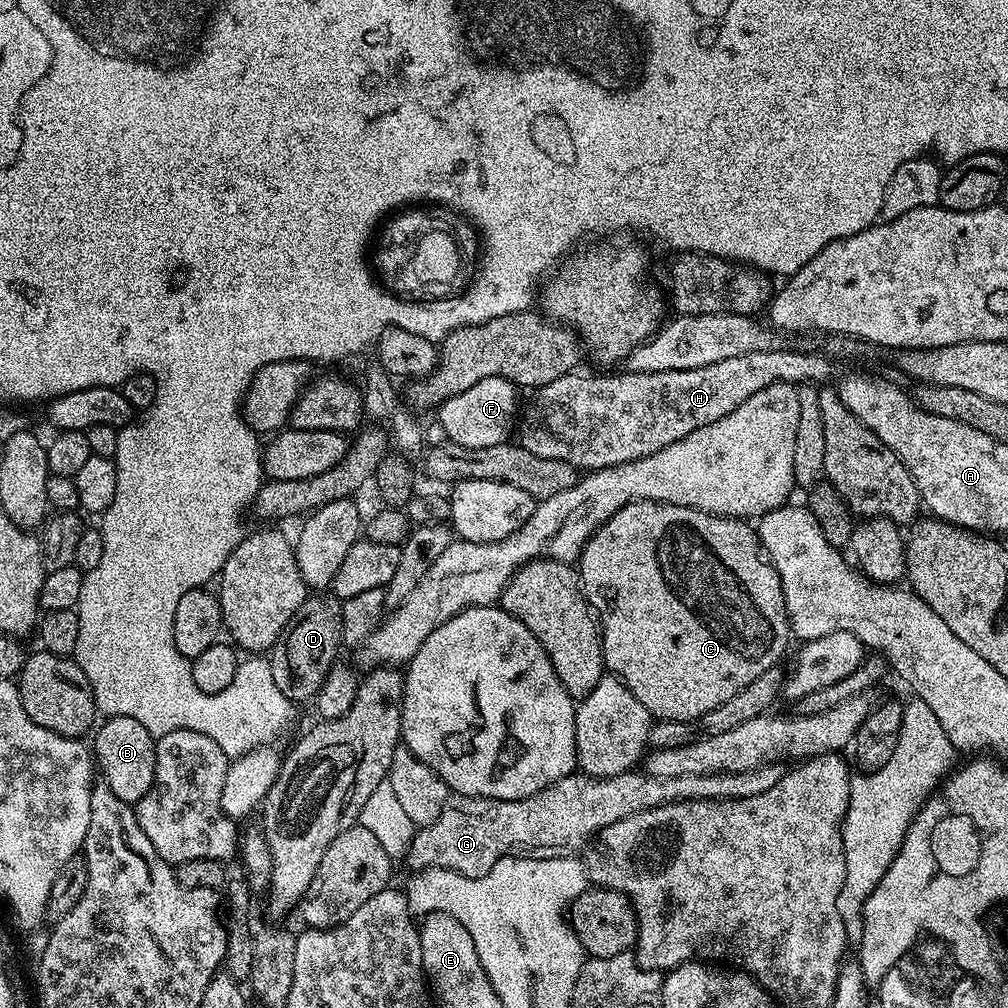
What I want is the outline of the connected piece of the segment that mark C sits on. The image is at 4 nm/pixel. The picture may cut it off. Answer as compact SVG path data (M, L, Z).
M633 500L622 506L611 518L597 528L590 539L584 543L578 561L578 575L584 599L589 608L598 617L600 630L600 649L604 651L604 667L611 675L617 676L646 706L646 710L656 720L690 720L695 722L702 714L714 710L714 706L722 706L722 702L734 698L738 690L750 686L758 674L766 674L766 670L777 667L781 662L780 655L788 648L790 629L788 611L784 605L782 582L774 570L774 566L762 551L757 529L751 523L734 516L712 516L708 512L700 512L696 508L659 504L653 500Z

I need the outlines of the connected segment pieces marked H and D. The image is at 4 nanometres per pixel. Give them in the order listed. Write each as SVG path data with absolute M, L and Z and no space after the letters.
M785 346L778 350L754 350L754 354L738 354L738 358L726 358L722 362L714 362L714 366L702 366L698 370L666 370L658 374L621 370L617 376L579 376L579 371L573 370L567 376L554 378L554 382L546 382L546 386L537 388L531 393L532 401L525 408L523 405L522 415L518 420L518 443L526 450L530 450L530 454L538 454L538 458L558 458L558 462L570 462L570 466L574 466L577 470L609 468L641 460L650 454L658 454L658 450L666 450L666 446L686 438L686 434L694 434L694 430L698 430L702 426L710 426L710 422L718 422L718 418L726 418L726 414L730 414L730 410L738 410L738 406L742 406L742 402L746 402L746 398L754 398L754 394L758 394L758 390L766 390L766 386L774 386L775 384L827 385L831 381L828 379L832 376L833 361L827 355L817 352L799 352L798 349L791 348L791 346Z
M312 594L304 599L302 606L290 618L290 622L282 630L280 637L270 649L270 670L274 674L274 682L282 694L293 702L299 700L311 701L316 695L316 691L322 686L326 674L332 669L333 664L337 663L336 656L342 649L342 614L340 613L341 601L331 594Z

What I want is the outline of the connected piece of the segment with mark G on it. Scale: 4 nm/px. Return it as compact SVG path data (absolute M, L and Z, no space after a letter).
M777 762L763 764L749 772L715 772L709 776L682 778L654 778L640 770L603 778L573 774L521 800L491 800L481 796L452 794L446 806L442 806L442 814L438 814L432 824L423 825L415 833L406 856L417 864L417 869L449 868L463 876L486 874L494 862L507 856L571 856L579 853L579 848L587 849L590 841L599 837L603 828L622 818L630 818L630 814L679 800L752 798L754 794L766 794L770 786L778 786L785 771L785 765Z

